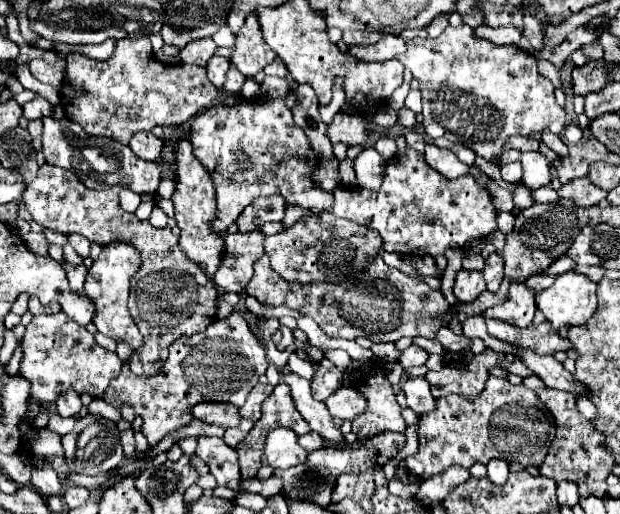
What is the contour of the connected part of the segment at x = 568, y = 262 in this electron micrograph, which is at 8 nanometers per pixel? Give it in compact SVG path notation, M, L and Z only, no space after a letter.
M561 256L561 258L557 258L545 272L547 274L551 274L551 276L557 276L557 274L563 274L563 272L567 272L567 270L573 270L577 264L569 258L569 256Z

